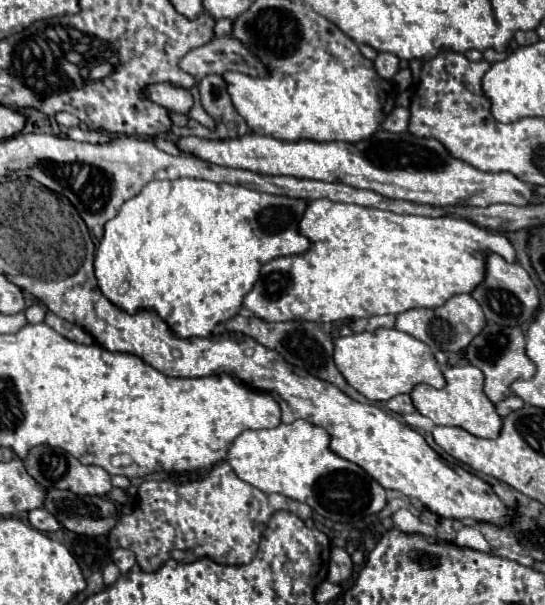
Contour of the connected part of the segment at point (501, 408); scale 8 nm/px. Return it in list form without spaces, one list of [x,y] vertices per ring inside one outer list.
[[[510,395],[510,397],[502,399],[500,403],[496,403],[496,413],[498,413],[500,417],[506,417],[508,413],[512,413],[512,411],[520,409],[522,405],[524,405],[524,401],[522,401],[520,397],[516,397],[516,395]]]

